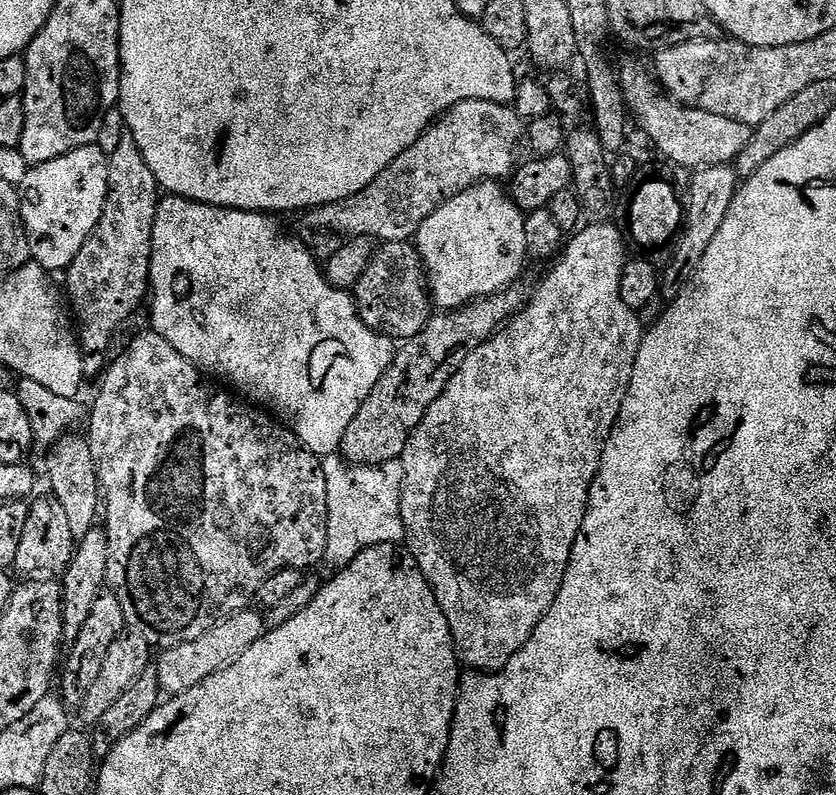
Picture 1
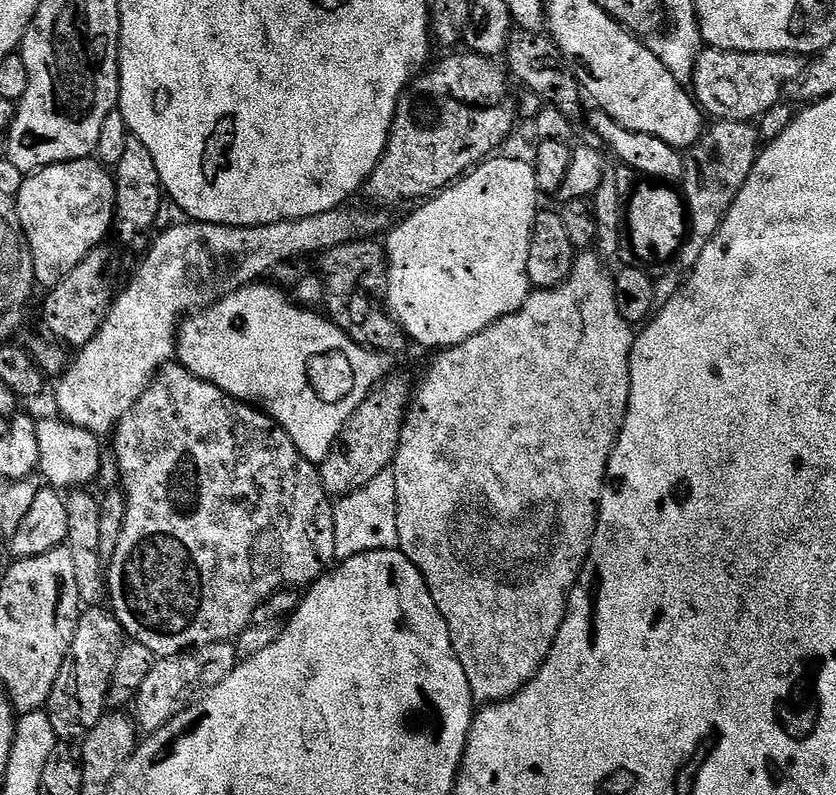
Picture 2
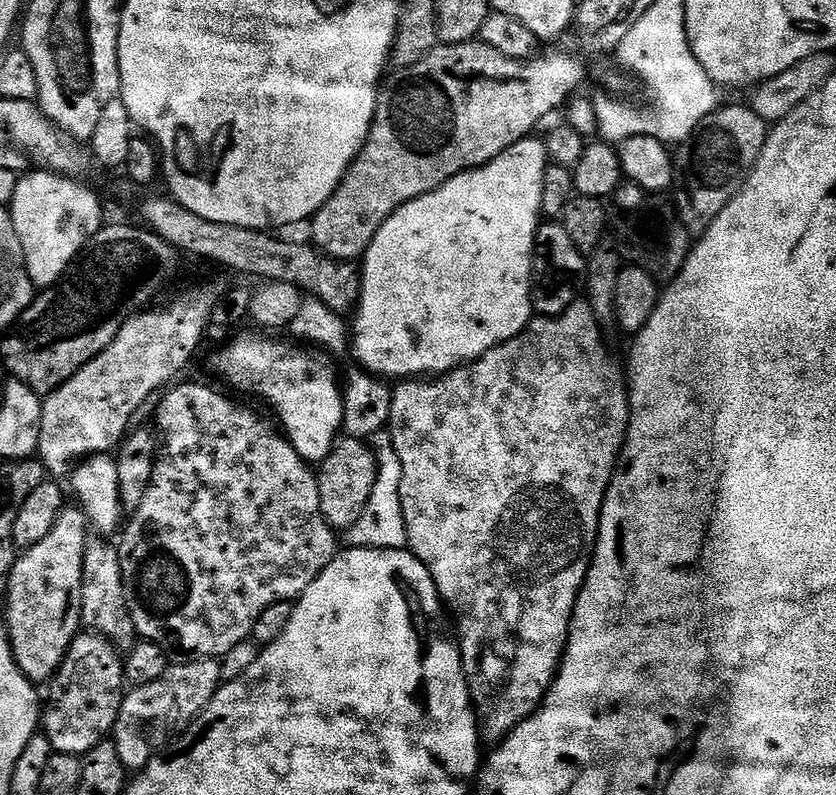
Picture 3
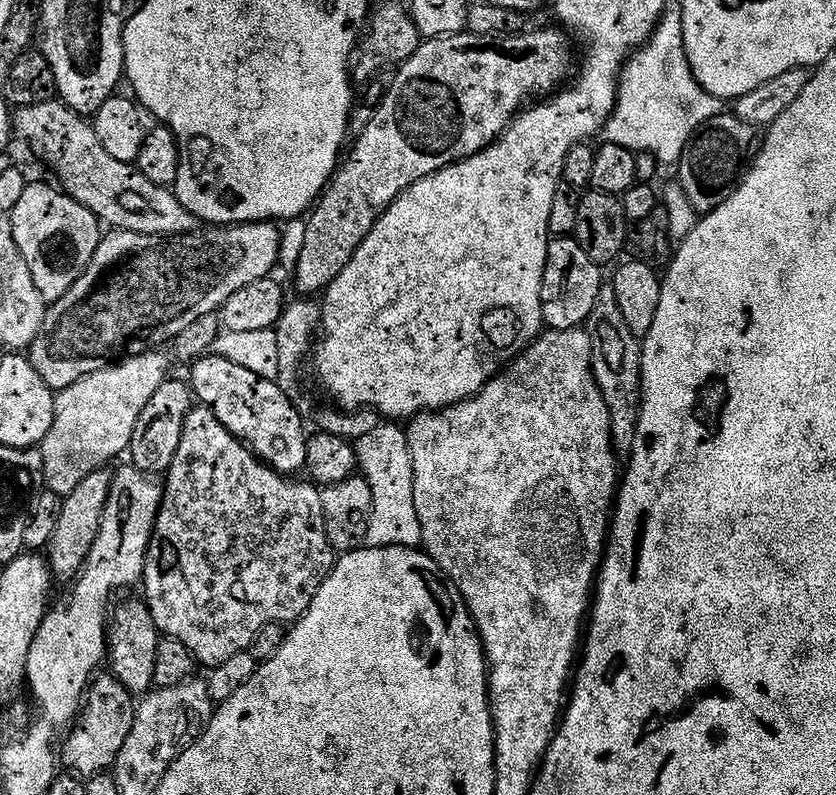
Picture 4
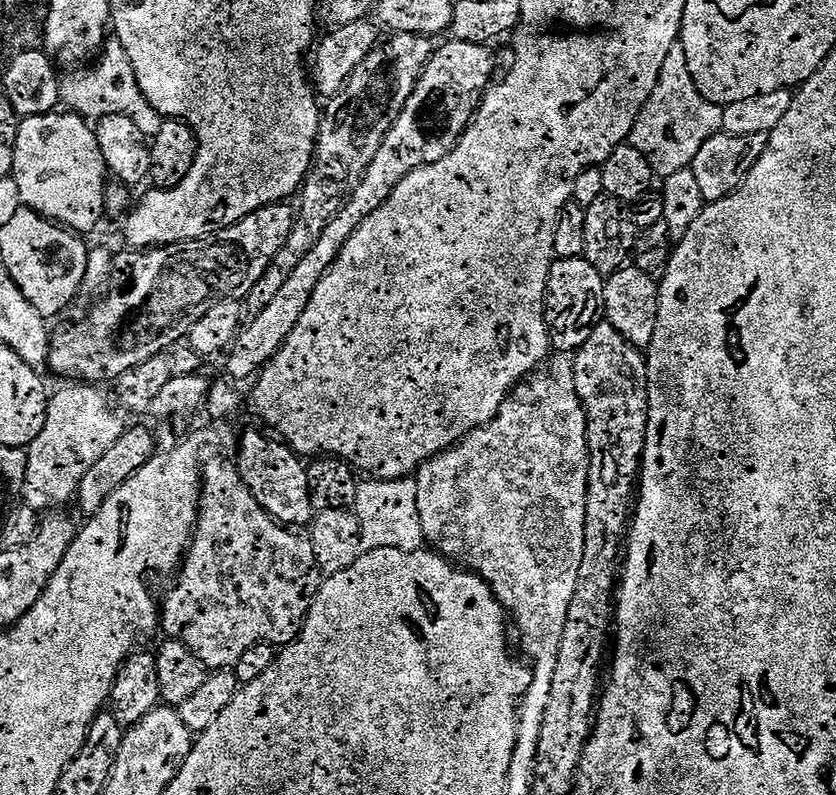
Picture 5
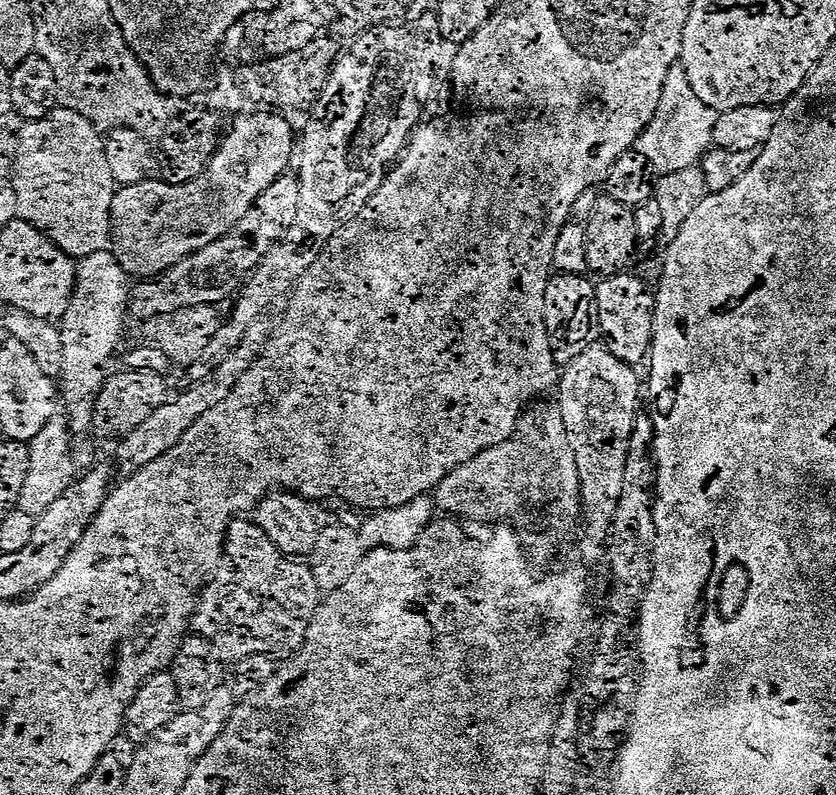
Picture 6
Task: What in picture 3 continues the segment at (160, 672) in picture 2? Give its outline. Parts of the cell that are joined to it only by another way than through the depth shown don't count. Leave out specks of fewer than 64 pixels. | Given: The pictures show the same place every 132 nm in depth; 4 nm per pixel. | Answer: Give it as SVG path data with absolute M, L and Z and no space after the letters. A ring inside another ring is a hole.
M188 658L185 664L173 663L158 678L149 684L133 687L125 695L120 714L112 731L112 742L118 750L119 760L123 762L125 769L139 772L157 755L180 731L188 726L199 716L200 711L214 698L219 690L222 677L220 674L221 661L216 658Z

